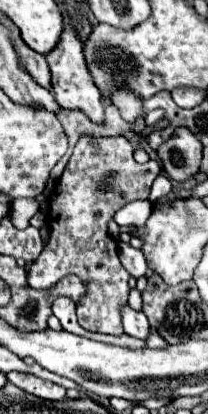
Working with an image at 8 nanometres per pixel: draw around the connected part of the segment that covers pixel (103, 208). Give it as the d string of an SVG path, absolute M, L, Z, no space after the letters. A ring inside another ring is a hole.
M81 136L59 178L59 186L51 192L47 216L51 238L43 254L29 266L27 284L37 290L49 290L63 276L79 276L89 288L87 296L77 304L77 320L85 330L113 336L123 334L121 308L129 296L129 272L121 266L119 246L107 234L107 222L127 202L147 200L151 184L159 174L159 162L149 160L147 164L137 164L133 160L131 142L123 136L97 140Z

